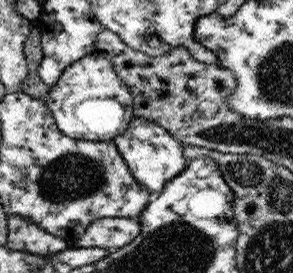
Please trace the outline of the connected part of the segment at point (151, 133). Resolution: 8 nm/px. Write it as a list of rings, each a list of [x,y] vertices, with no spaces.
[[[133,117],[128,129],[120,137],[115,138],[114,142],[132,174],[141,185],[148,188],[152,198],[159,195],[165,185],[176,175],[183,173],[187,167],[183,144],[172,135],[172,132],[152,120]]]

